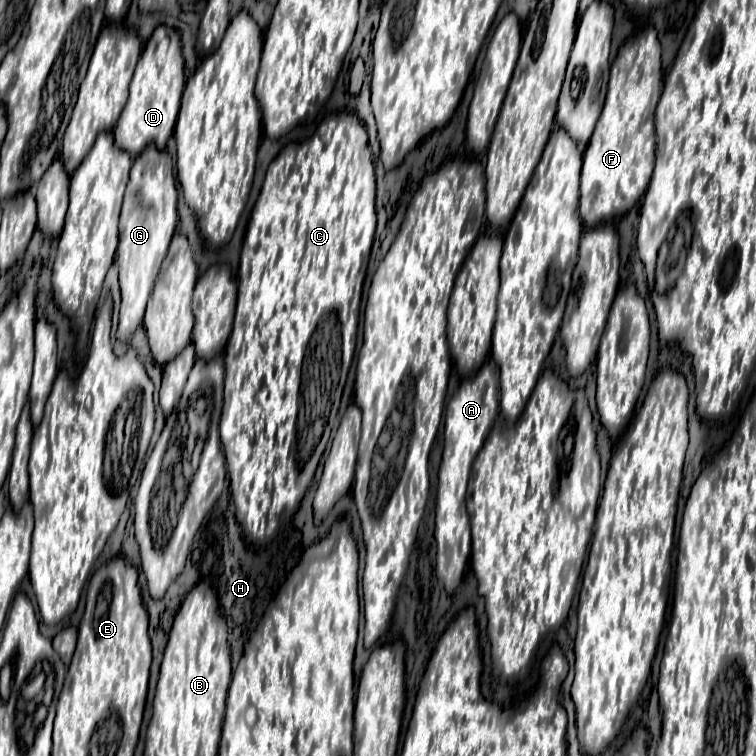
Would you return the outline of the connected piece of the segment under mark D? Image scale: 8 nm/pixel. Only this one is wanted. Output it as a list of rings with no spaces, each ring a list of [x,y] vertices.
[[[159,26],[153,32],[139,58],[129,90],[129,100],[113,130],[115,146],[119,150],[129,152],[133,158],[139,156],[149,144],[155,144],[159,150],[165,150],[167,140],[175,130],[175,122],[181,108],[181,96],[185,90],[185,66],[181,56],[181,36],[177,30],[169,26]]]

